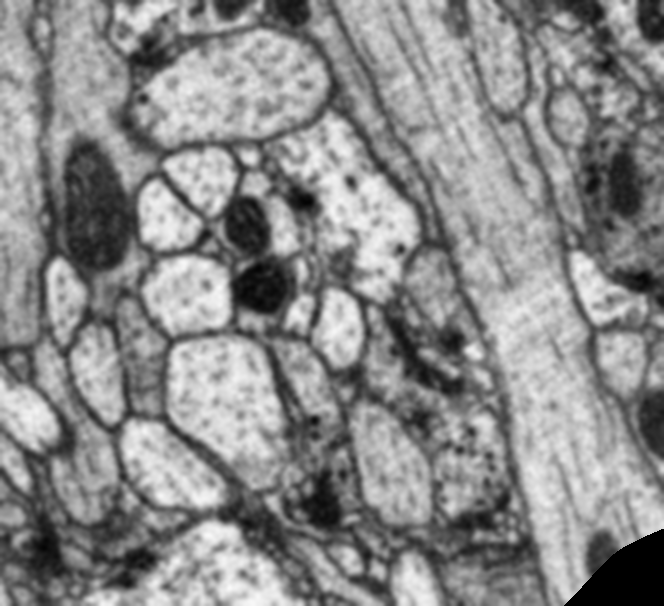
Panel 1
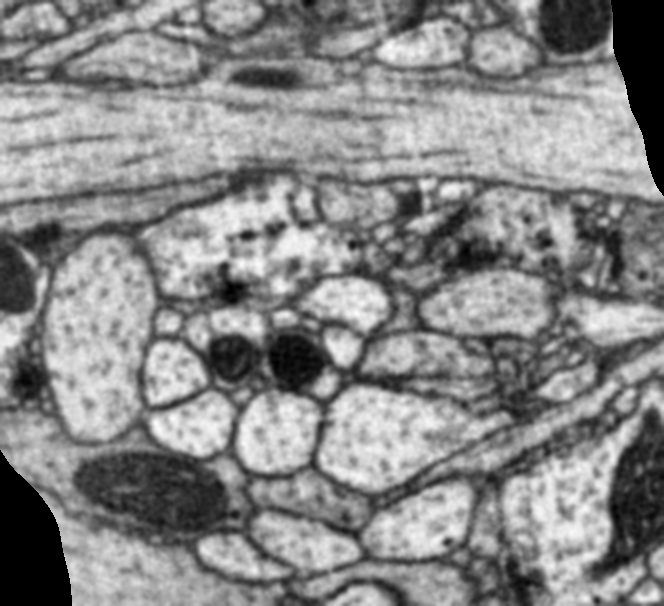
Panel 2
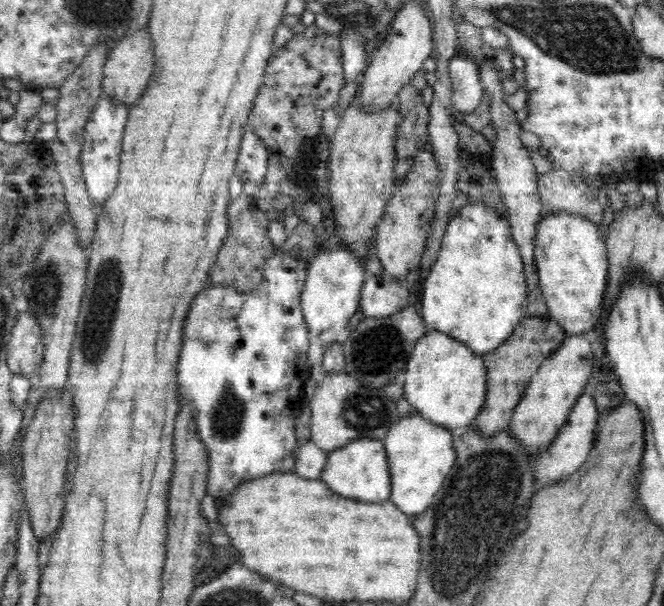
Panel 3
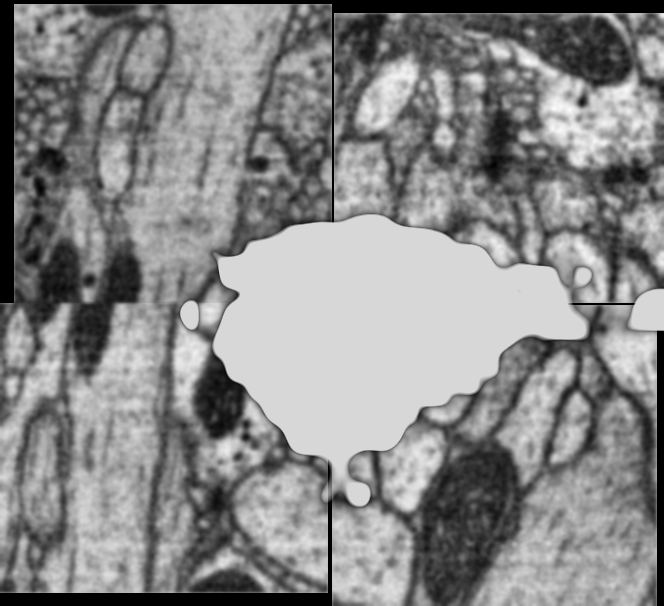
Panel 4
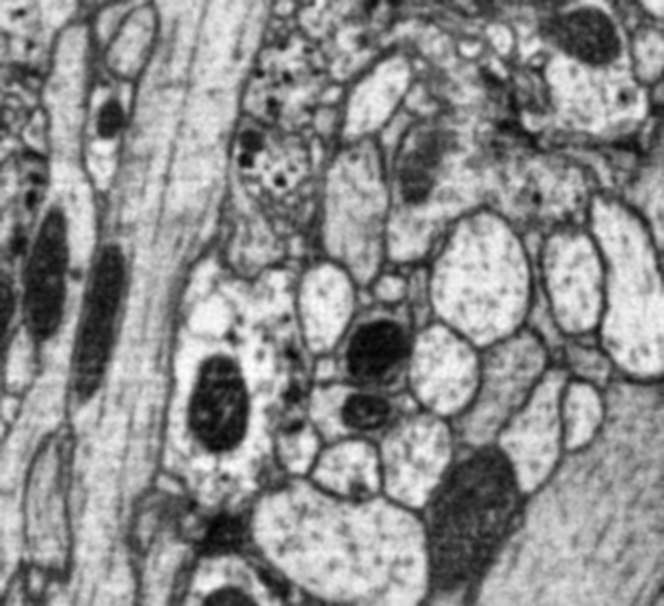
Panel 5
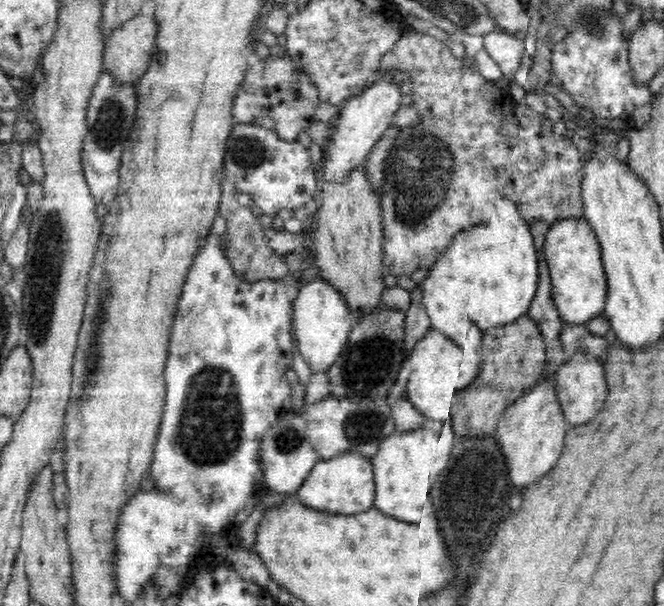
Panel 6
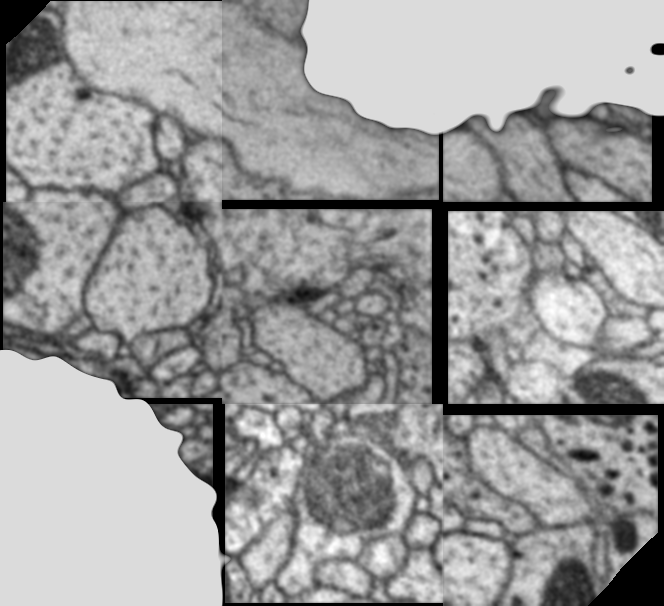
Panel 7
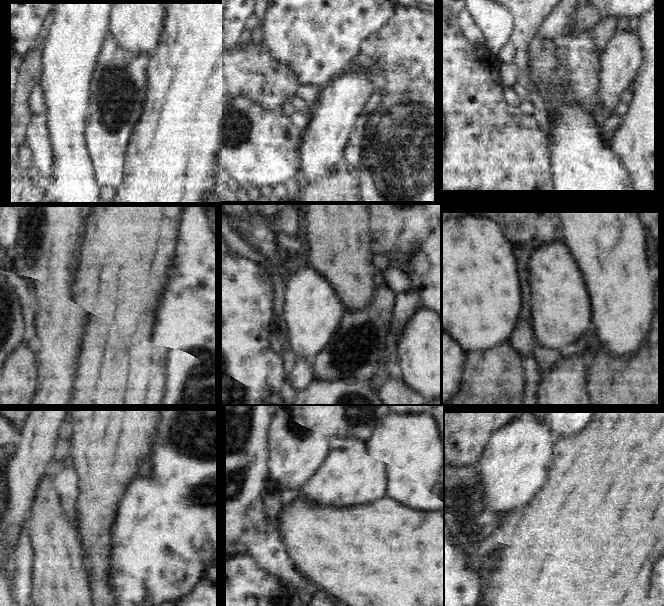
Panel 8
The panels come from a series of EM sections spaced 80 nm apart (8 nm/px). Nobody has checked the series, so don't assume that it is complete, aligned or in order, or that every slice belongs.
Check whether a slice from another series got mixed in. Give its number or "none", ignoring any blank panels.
7

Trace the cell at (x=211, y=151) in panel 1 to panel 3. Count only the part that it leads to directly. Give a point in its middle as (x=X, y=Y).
(x=359, y=471)

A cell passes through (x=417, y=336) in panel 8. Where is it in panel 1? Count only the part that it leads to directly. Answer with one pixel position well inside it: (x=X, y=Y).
(x=185, y=295)

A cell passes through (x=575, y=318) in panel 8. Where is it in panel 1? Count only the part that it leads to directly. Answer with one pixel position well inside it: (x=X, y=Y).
(x=166, y=471)

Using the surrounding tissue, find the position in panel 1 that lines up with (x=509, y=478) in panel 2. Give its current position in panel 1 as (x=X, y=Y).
(x=231, y=531)

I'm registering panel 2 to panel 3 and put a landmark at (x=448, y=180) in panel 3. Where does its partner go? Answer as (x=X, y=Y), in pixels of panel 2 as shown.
(x=478, y=389)

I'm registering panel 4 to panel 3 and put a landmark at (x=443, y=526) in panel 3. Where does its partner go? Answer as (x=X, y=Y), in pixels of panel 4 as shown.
(x=435, y=528)

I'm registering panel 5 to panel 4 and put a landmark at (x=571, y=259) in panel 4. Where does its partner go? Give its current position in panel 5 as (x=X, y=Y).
(x=569, y=246)

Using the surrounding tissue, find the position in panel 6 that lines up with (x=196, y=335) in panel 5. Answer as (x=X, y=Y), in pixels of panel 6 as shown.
(x=193, y=350)

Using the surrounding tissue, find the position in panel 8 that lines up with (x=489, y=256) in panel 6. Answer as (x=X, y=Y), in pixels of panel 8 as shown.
(x=470, y=277)

